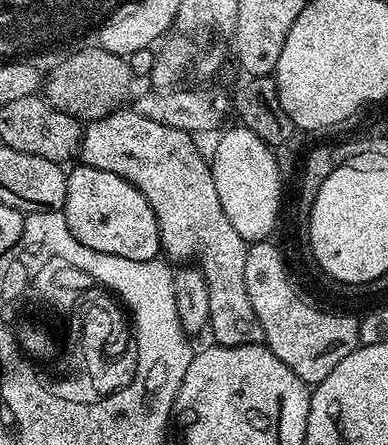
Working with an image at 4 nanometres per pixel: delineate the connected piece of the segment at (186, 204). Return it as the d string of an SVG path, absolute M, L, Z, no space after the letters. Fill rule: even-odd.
M122 108L82 129L79 158L84 165L115 172L139 188L155 212L164 257L177 264L192 260L203 272L211 296L207 330L213 333L212 341L218 346L264 343L263 328L251 308L247 280L243 280L249 246L231 228L231 220L219 204L219 192L215 192L213 167L193 140L192 133L156 123L134 108Z

